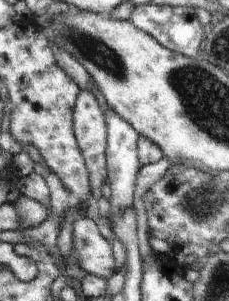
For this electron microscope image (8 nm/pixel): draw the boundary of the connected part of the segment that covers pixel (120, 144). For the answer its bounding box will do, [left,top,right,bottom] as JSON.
[103,109,141,213]

